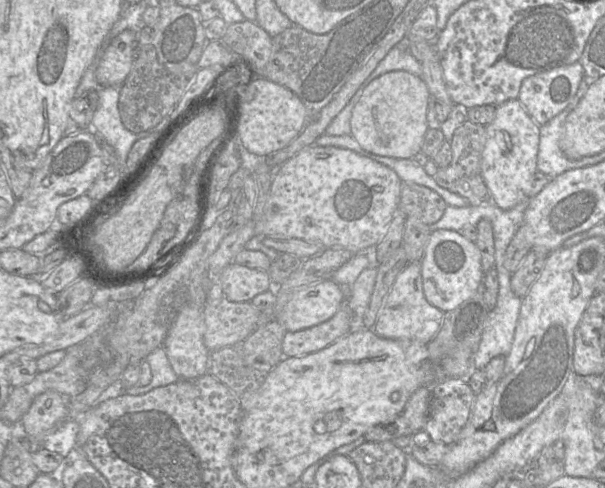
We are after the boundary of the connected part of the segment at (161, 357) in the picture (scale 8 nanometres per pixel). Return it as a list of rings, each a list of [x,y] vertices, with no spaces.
[[[163,346],[155,349],[145,359],[148,362],[152,379],[147,386],[133,386],[125,390],[125,393],[131,396],[139,396],[150,392],[151,390],[176,383],[180,378],[173,371],[167,358]]]

